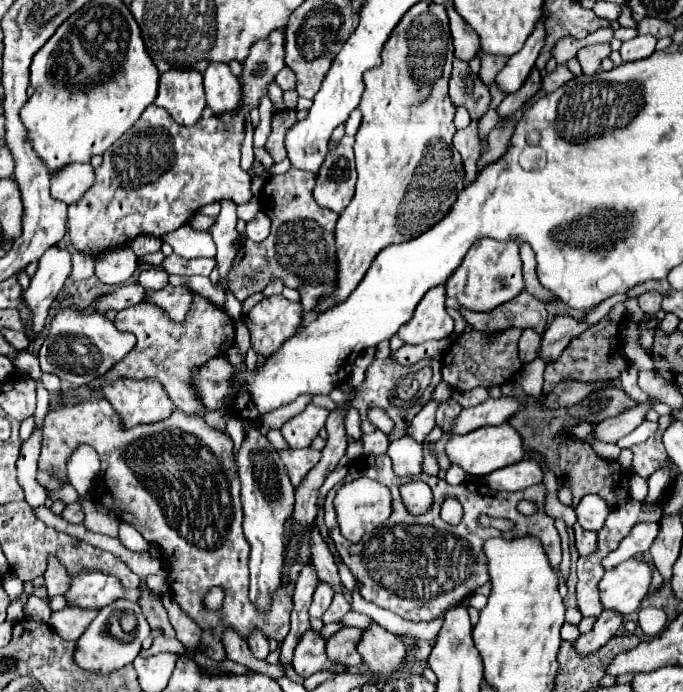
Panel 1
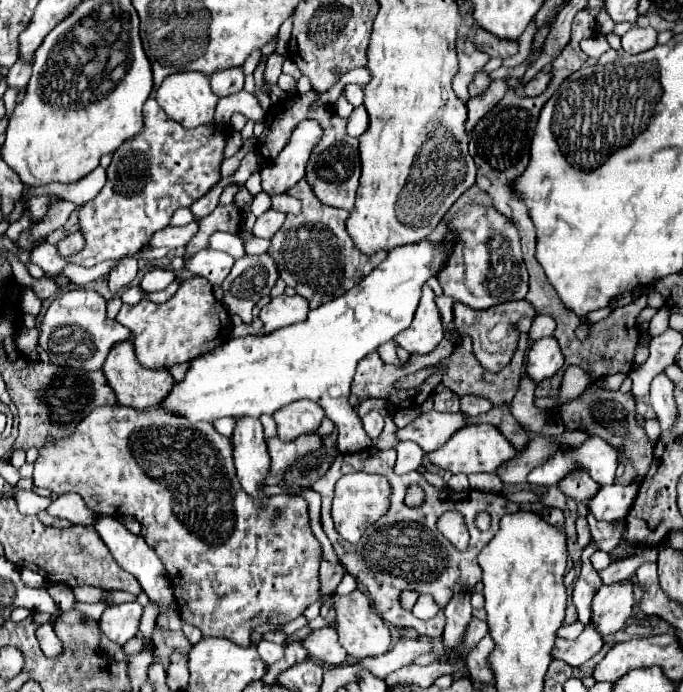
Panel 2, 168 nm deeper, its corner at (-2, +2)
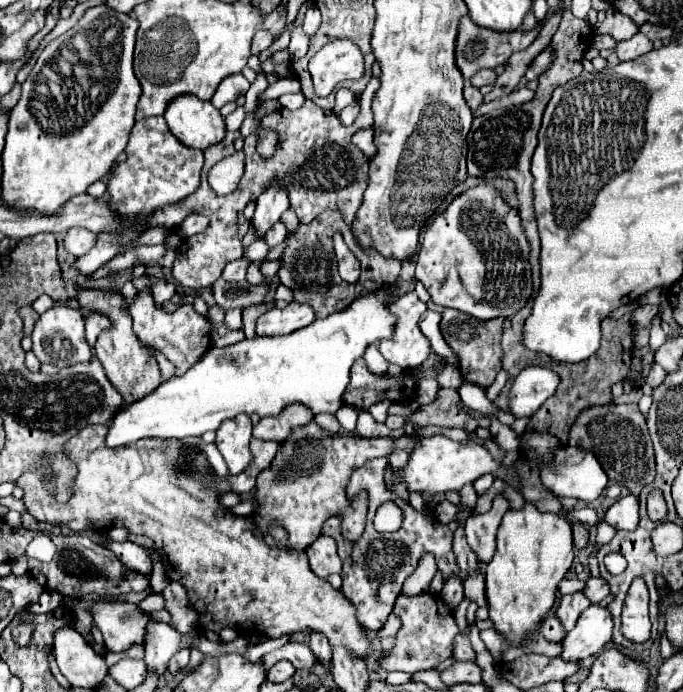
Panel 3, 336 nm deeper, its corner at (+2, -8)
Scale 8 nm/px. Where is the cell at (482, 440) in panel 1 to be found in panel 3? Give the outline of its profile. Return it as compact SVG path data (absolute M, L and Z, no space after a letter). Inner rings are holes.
M442 434L432 438L422 438L422 442L410 452L410 460L406 468L402 470L404 480L408 484L408 490L416 490L420 494L444 494L446 490L462 490L464 484L472 484L484 474L494 474L502 466L500 460L496 460L482 444L476 444L472 440L454 442Z

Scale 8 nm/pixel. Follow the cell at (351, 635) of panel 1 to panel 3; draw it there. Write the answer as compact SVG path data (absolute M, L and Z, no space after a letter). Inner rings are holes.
M288 642L286 646L262 656L262 662L264 662L266 670L272 664L276 664L278 660L288 660L288 662L294 664L294 668L300 668L300 670L310 670L318 662L318 658L308 648L308 644L300 644L300 642Z

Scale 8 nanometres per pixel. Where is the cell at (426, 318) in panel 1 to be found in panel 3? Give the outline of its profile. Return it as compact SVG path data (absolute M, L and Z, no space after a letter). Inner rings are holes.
M408 292L402 294L390 308L398 316L398 324L394 336L380 342L380 352L390 364L398 364L404 370L416 368L432 352L428 338L418 328L418 320L426 310L426 304L416 292Z

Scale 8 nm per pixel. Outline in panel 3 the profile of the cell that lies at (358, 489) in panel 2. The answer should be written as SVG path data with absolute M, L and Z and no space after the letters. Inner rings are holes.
M310 422L308 426L294 430L288 436L288 440L282 444L270 470L264 470L256 482L256 502L260 504L260 508L254 512L254 520L260 526L260 530L264 532L266 544L270 544L270 546L274 544L274 540L268 536L266 528L268 528L268 524L272 524L276 520L280 526L284 526L288 530L288 546L292 550L304 550L318 538L324 520L332 516L340 516L343 536L350 542L357 541L365 529L368 497L366 492L360 493L352 501L346 496L344 486L346 486L352 470L356 466L362 466L366 460L372 460L378 456L390 456L390 452L394 452L398 448L412 452L414 444L418 444L418 440L420 440L420 436L406 436L406 434L396 438L396 440L392 440L392 438L366 440L366 438L360 438L356 434L328 434L328 432L320 430L316 426L316 422Z

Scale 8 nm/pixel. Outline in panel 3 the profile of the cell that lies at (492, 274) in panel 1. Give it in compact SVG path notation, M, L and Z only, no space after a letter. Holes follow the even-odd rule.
M480 184L454 198L446 212L438 214L434 222L428 226L428 230L422 236L422 246L416 264L416 280L420 280L426 286L434 304L460 310L478 320L490 320L498 316L510 318L520 308L524 308L526 300L532 294L528 252L530 246L522 232L518 210L508 208L494 188Z

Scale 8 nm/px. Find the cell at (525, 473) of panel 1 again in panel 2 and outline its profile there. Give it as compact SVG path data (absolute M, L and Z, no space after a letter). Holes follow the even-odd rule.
M590 436L588 440L584 440L578 448L570 448L568 452L554 452L542 466L534 468L528 474L528 482L530 484L538 484L538 486L554 486L558 484L562 478L566 478L568 474L576 472L576 470L584 470L588 472L600 486L606 484L614 484L616 482L616 466L618 466L618 450L614 450L612 446L606 446L606 442L602 442L602 438L594 438Z

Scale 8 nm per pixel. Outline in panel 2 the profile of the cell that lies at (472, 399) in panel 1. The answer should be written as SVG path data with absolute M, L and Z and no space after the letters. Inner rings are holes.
M462 398L460 400L460 410L468 416L480 416L486 414L490 410L490 402L486 402L484 398Z

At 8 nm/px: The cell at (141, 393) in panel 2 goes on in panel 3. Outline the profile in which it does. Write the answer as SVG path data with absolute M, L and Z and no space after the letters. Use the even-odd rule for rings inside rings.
M80 290L78 292L80 298L80 308L82 314L86 312L104 312L110 320L112 320L112 330L102 332L102 336L98 336L96 346L94 346L94 354L96 358L102 362L108 380L112 382L112 386L122 394L124 404L134 404L134 400L142 400L142 396L148 396L150 392L154 392L154 388L158 388L158 384L162 384L162 376L160 376L160 368L158 362L152 354L150 348L146 348L132 330L132 320L128 310L124 308L122 296L118 292L100 292L100 290Z

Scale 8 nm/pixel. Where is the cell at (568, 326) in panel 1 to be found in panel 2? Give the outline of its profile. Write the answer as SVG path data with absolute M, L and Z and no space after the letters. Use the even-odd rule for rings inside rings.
M552 336L536 340L526 356L526 374L534 384L540 384L546 378L552 378L564 364L558 342Z

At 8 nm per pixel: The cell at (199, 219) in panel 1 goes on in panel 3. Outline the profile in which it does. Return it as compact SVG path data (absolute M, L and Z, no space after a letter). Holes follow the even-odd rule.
M234 152L232 156L220 160L208 174L210 186L218 196L234 192L240 184L244 172L244 152Z

